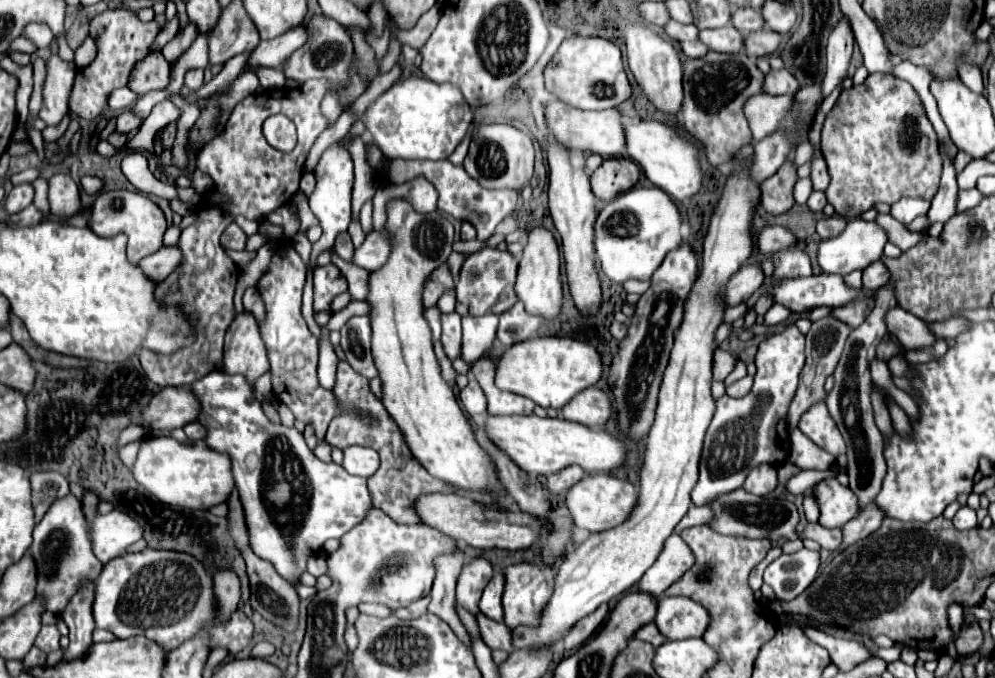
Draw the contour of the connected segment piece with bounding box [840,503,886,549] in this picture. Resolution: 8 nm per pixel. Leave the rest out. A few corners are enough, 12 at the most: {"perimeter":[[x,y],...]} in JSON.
{"perimeter":[[876,503],[866,505],[844,529],[846,549],[880,527],[884,511]]}

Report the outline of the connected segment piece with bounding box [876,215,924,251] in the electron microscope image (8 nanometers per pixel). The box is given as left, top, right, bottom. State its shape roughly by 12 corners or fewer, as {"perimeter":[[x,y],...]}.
{"perimeter":[[878,215],[890,241],[908,251],[924,237],[890,215]]}

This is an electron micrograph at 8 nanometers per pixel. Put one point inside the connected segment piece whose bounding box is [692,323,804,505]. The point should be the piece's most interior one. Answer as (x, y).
(745, 432)

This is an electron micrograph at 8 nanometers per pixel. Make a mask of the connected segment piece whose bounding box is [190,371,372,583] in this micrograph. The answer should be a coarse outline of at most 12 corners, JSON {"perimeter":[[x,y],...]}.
{"perimeter":[[246,377],[190,389],[232,457],[252,551],[288,583],[372,509],[366,479],[264,415]]}

